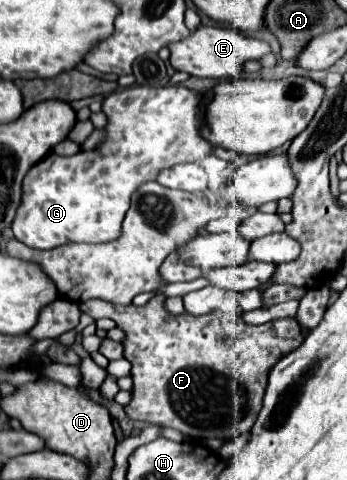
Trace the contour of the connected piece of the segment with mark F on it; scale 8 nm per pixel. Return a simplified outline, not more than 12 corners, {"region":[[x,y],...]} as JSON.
{"region":[[79,302],[125,332],[125,412],[235,438],[295,318]]}

